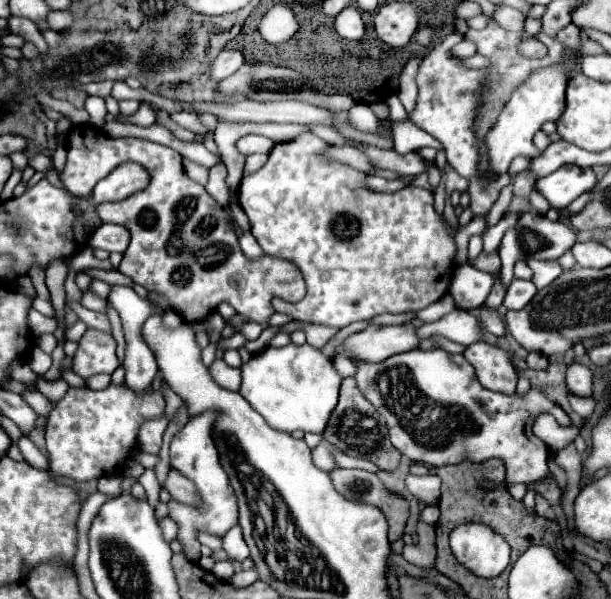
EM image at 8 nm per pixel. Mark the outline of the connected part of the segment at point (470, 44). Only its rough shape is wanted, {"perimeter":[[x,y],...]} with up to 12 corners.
{"perimeter":[[464,39],[452,49],[461,60],[474,56],[476,43]]}

